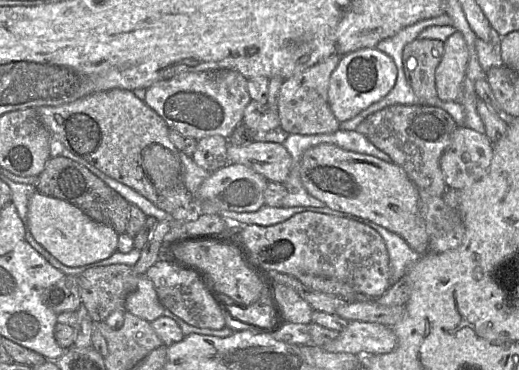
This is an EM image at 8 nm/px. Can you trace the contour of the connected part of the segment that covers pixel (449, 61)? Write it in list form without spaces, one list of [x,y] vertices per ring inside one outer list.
[[[455,31],[443,44],[443,55],[435,71],[437,97],[459,102],[468,64],[466,43],[461,33]]]

